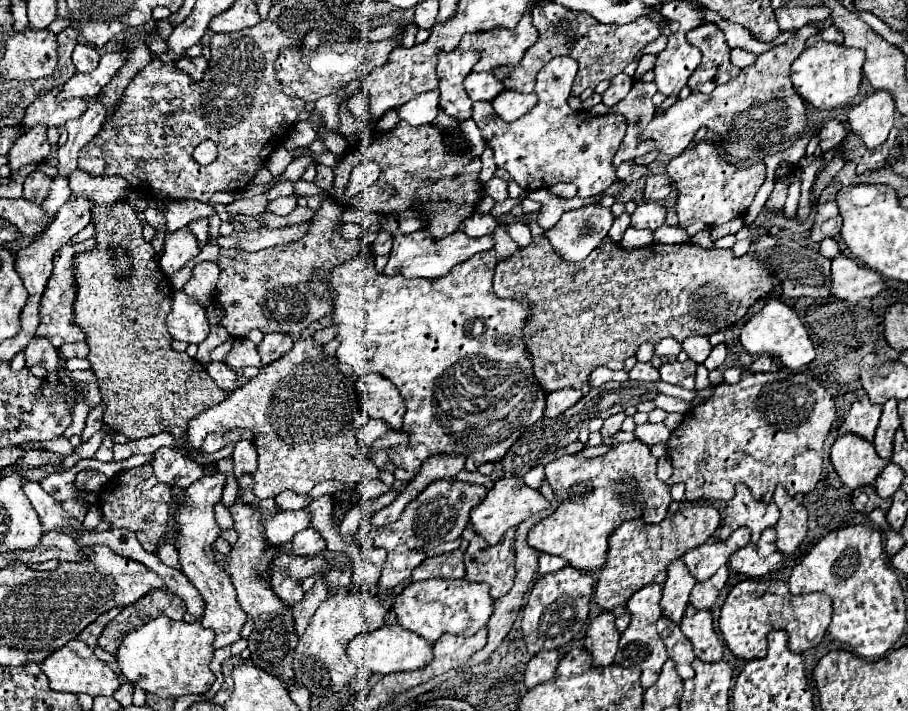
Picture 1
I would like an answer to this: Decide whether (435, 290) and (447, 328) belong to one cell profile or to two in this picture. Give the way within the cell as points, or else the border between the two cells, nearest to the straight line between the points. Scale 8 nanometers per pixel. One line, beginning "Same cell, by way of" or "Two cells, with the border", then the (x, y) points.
Same cell, by way of (442, 309)

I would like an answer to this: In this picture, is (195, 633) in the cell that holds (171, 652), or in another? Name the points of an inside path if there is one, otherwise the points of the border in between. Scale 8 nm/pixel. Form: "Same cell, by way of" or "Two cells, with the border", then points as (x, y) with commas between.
Same cell, by way of (185, 646)

